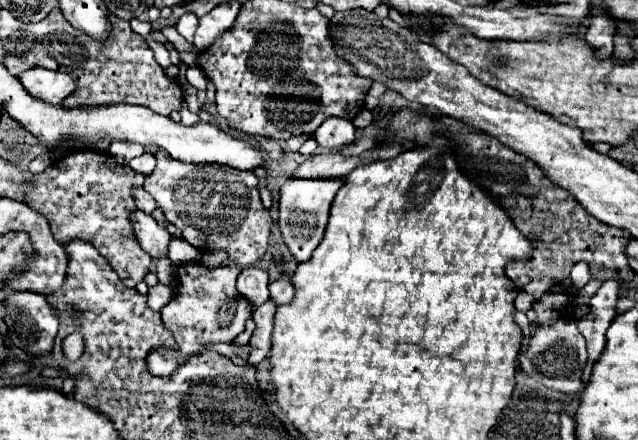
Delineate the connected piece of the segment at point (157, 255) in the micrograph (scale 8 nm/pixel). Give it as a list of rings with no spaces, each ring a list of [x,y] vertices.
[[[141,211],[133,213],[133,229],[137,233],[137,241],[139,245],[153,257],[153,259],[161,259],[161,257],[169,257],[169,241],[171,235],[165,227],[161,227],[151,215],[145,215]]]

